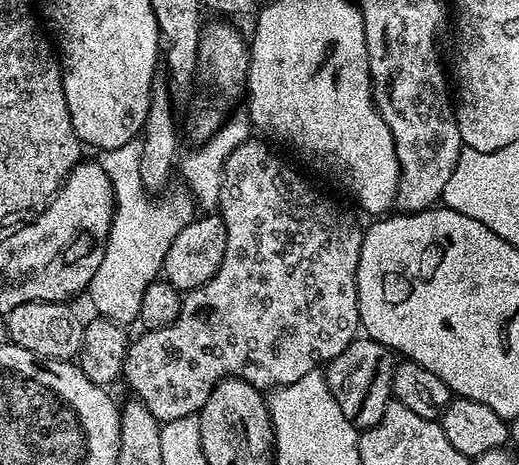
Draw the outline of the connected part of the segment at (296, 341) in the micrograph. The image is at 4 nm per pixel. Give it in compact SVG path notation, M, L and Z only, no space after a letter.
M255 137L248 138L242 143L225 161L223 170L223 184L219 193L217 213L223 219L227 244L225 245L225 257L219 266L219 272L209 282L200 287L186 292L182 296L183 304L177 316L168 327L157 327L144 330L139 340L132 342L127 349L127 356L123 361L122 378L127 379L131 386L130 394L141 400L145 409L153 413L153 417L163 423L173 421L177 417L195 415L203 410L203 406L209 401L213 389L223 379L232 377L243 379L246 383L252 383L260 389L274 389L284 387L301 377L305 373L316 370L320 365L331 362L337 353L354 341L360 334L361 324L359 322L359 298L357 297L357 265L359 254L363 244L364 228L343 207L338 207L331 199L326 199L319 191L314 191L309 184L303 183L303 179L291 167L286 167L269 148L263 143L258 143Z

